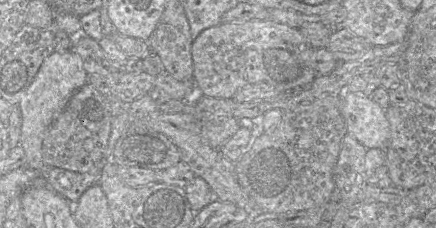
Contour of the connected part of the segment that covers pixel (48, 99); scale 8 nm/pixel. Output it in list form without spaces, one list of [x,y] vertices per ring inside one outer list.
[[[72,50],[54,51],[44,60],[34,80],[18,103],[22,117],[20,146],[25,151],[28,168],[48,173],[50,168],[45,166],[42,156],[42,141],[45,132],[65,109],[71,96],[87,81],[88,73],[83,68],[82,59]]]

